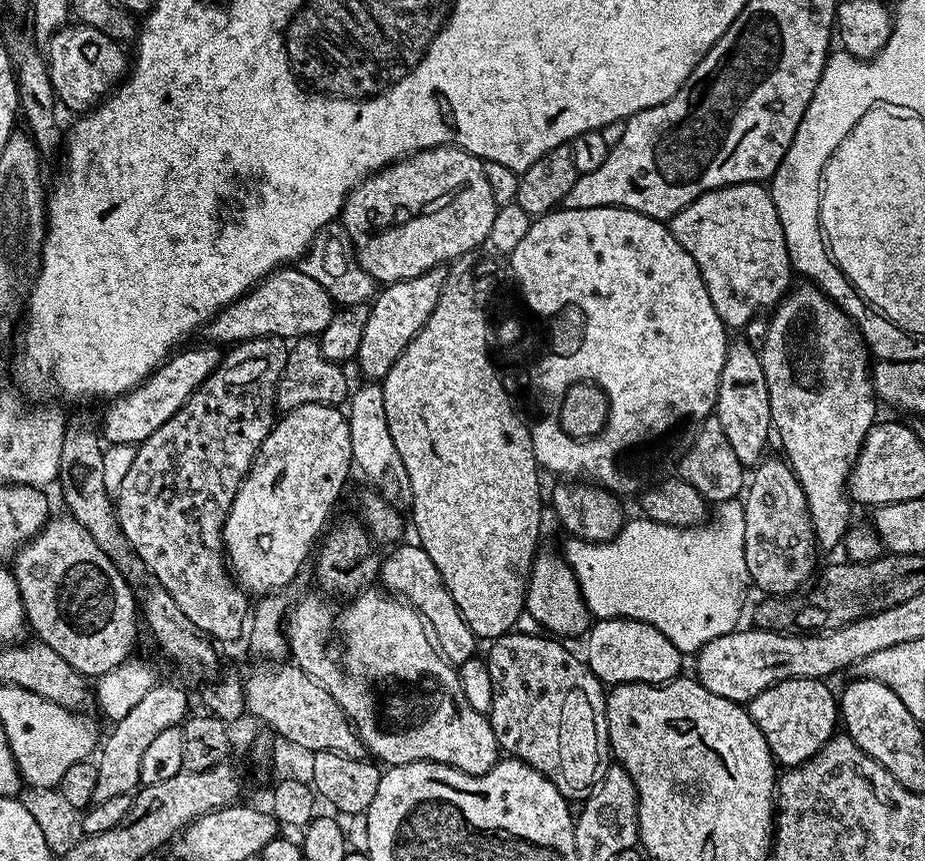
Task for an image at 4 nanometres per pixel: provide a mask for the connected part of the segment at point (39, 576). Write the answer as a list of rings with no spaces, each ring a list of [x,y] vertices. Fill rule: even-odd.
[[[62,514],[62,516],[49,519],[48,523],[36,536],[33,536],[14,557],[14,563],[11,565],[12,575],[18,582],[18,590],[20,597],[24,602],[24,615],[26,624],[29,629],[36,631],[35,639],[39,643],[50,646],[50,650],[54,650],[54,654],[58,654],[62,658],[66,658],[66,662],[70,662],[70,666],[74,666],[74,670],[79,672],[85,678],[99,678],[105,676],[110,670],[120,668],[124,661],[129,659],[130,651],[136,644],[136,620],[138,624],[138,603],[137,593],[128,585],[126,578],[123,577],[118,570],[118,566],[111,561],[102,550],[98,548],[98,543],[94,542],[86,528],[78,523],[72,515]]]

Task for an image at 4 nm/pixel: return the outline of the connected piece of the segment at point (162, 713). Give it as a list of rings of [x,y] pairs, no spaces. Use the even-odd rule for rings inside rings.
[[[157,683],[149,690],[142,702],[126,714],[126,718],[115,721],[111,725],[112,733],[103,737],[98,748],[98,757],[95,761],[98,770],[98,787],[94,790],[95,803],[107,802],[110,798],[118,798],[135,793],[141,787],[140,771],[142,770],[142,754],[146,754],[146,746],[162,734],[162,730],[177,727],[189,715],[188,696],[180,688],[172,684]]]

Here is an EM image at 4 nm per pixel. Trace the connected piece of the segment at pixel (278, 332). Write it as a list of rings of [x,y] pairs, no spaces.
[[[281,266],[269,272],[255,288],[239,296],[212,317],[206,325],[207,339],[217,345],[235,345],[245,340],[256,340],[260,336],[299,338],[319,337],[332,321],[334,305],[330,294],[314,278],[306,278],[296,266]]]

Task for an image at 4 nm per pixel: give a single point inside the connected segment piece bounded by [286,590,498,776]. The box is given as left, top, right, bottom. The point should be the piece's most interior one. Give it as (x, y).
(377, 659)

